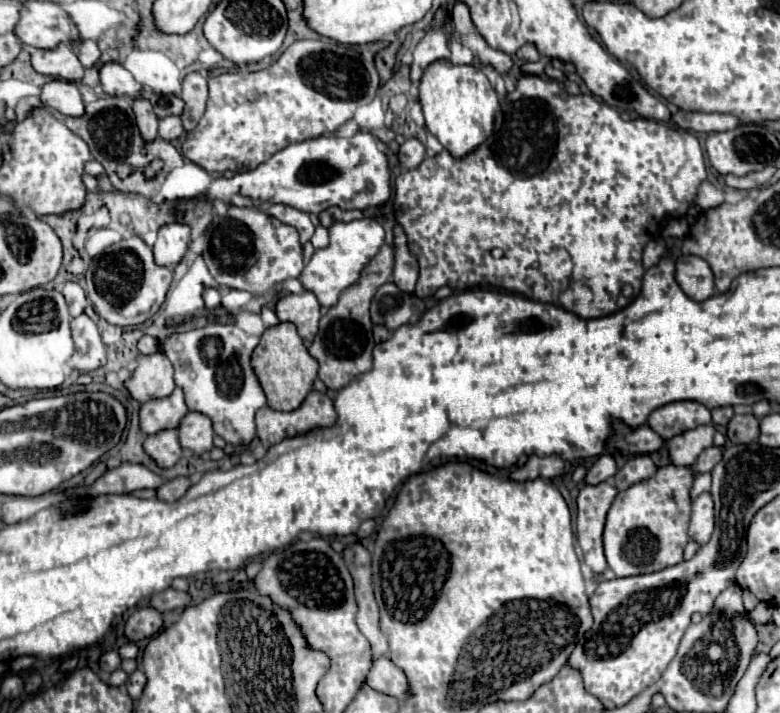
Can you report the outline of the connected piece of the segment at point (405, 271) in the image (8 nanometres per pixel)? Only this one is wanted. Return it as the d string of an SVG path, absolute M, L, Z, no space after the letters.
M400 225L394 227L394 273L392 281L402 289L412 293L418 279L418 261L408 251L408 237Z

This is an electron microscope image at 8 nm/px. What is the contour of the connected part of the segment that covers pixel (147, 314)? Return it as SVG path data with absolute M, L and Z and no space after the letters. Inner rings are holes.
M138 235L110 245L102 255L94 257L86 271L86 297L94 311L112 325L138 325L150 319L164 303L166 291L172 281L172 267L154 263L152 247Z

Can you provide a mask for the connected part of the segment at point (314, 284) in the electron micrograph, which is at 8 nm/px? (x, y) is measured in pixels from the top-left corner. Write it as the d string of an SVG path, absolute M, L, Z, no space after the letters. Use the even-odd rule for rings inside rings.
M370 217L356 219L350 223L334 221L328 231L330 231L328 247L316 249L316 253L312 255L312 259L308 261L308 265L302 269L302 273L298 277L302 287L312 291L318 297L320 305L324 305L324 307L336 305L340 291L344 291L346 287L350 287L352 283L356 283L360 279L362 267L384 245L384 229L376 219L370 219Z

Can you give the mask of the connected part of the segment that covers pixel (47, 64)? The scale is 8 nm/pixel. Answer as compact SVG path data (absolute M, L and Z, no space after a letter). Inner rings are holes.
M60 43L56 49L34 49L32 67L54 79L80 81L84 77L84 67L72 53L70 43Z

